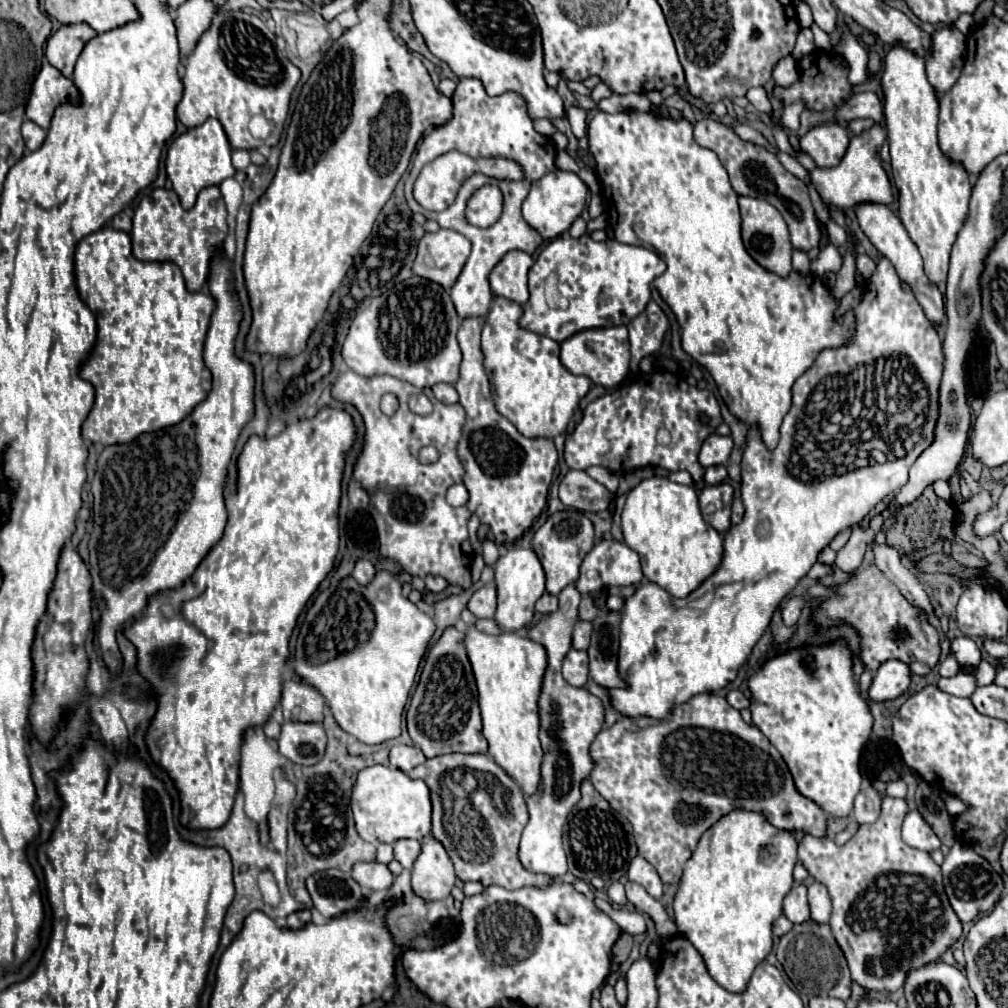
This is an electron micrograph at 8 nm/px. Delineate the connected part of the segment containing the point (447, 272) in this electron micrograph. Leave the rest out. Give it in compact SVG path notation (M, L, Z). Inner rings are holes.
M450 229L426 233L418 243L414 273L442 285L448 291L458 279L468 255L470 241L464 235Z

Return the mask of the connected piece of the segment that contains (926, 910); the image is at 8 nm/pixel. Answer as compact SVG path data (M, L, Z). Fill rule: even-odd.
M884 797L880 817L874 823L860 825L856 835L846 845L838 847L832 839L818 839L812 835L806 835L798 845L798 861L816 881L828 887L834 905L830 917L832 933L848 959L852 981L860 983L866 991L900 989L904 985L904 977L908 977L908 969L918 969L920 965L938 961L962 935L962 923L944 893L940 867L926 851L908 847L900 837L900 827L906 813L908 805L904 799ZM888 943L896 945L896 955L886 955Z

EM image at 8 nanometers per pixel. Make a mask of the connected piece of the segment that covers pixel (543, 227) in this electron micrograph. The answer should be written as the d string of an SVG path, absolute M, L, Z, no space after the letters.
M558 169L532 183L532 189L522 205L522 217L534 231L542 235L544 241L552 241L562 233L570 231L574 219L584 211L586 199L588 199L588 187L584 185L584 181L576 173Z

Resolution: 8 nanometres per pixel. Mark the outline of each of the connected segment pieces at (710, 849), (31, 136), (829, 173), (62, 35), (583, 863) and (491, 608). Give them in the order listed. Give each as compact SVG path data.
M732 811L708 829L686 863L674 897L676 927L702 955L710 977L730 993L742 993L756 969L772 951L772 923L782 915L782 901L792 887L796 839L790 831L772 827L760 813Z
M24 121L24 125L22 125L22 137L24 137L26 149L28 151L36 151L44 143L46 131L42 127L38 127L36 123L32 123L32 121Z
M874 125L872 129L864 131L862 135L850 139L848 151L838 167L814 169L810 173L812 183L816 185L816 191L820 193L826 209L834 207L838 211L846 211L846 209L854 209L862 203L890 205L894 201L892 185L890 185L890 179L882 167L882 159L880 159L880 147L884 141L886 141L886 131L880 125Z
M86 23L80 25L62 25L54 35L48 37L44 57L54 65L64 77L72 77L74 63L82 53L84 45L96 37L96 31Z
M586 779L582 783L582 799L568 815L568 823L564 825L564 851L568 855L568 867L574 877L590 883L592 877L602 877L604 883L614 883L626 875L630 861L638 855L632 825L620 815L610 813L608 801L594 789L594 785Z
M484 585L482 589L474 591L468 609L478 617L478 619L490 619L496 613L496 587L494 585Z

